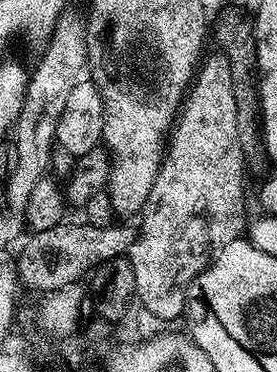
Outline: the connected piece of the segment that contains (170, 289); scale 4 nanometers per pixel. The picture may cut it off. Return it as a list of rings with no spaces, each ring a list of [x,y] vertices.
[[[225,57],[217,58],[201,60],[184,106],[172,127],[168,150],[152,185],[152,193],[148,193],[148,201],[140,212],[142,223],[138,227],[138,239],[128,254],[136,277],[134,294],[137,302],[165,321],[171,321],[177,315],[179,318],[185,312],[186,289],[191,281],[210,266],[222,247],[236,241],[248,227],[246,199],[242,196],[242,170],[246,167],[246,159],[242,156],[243,140],[236,121],[232,65]]]

